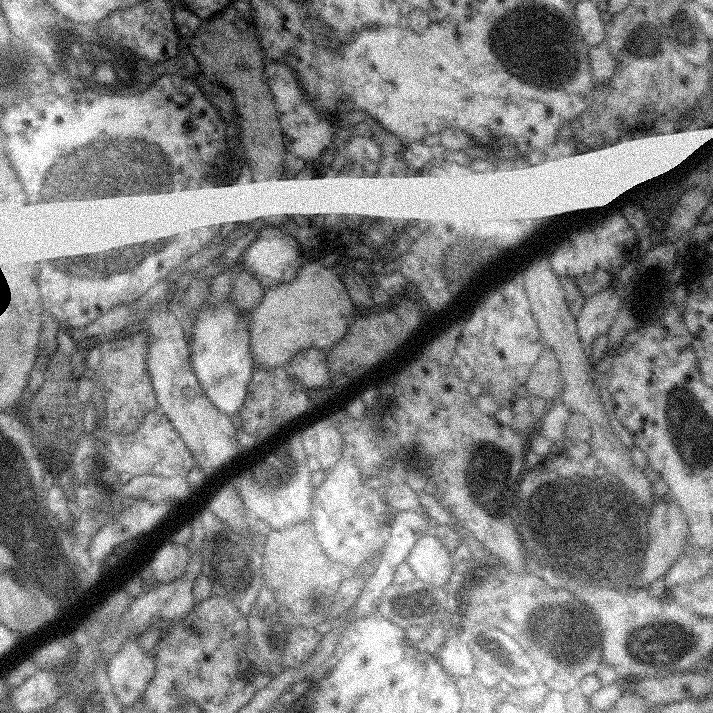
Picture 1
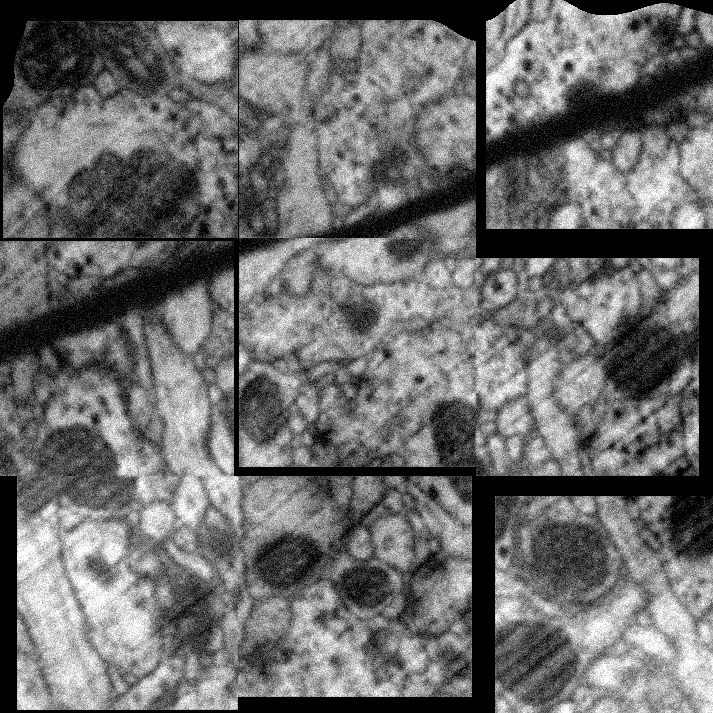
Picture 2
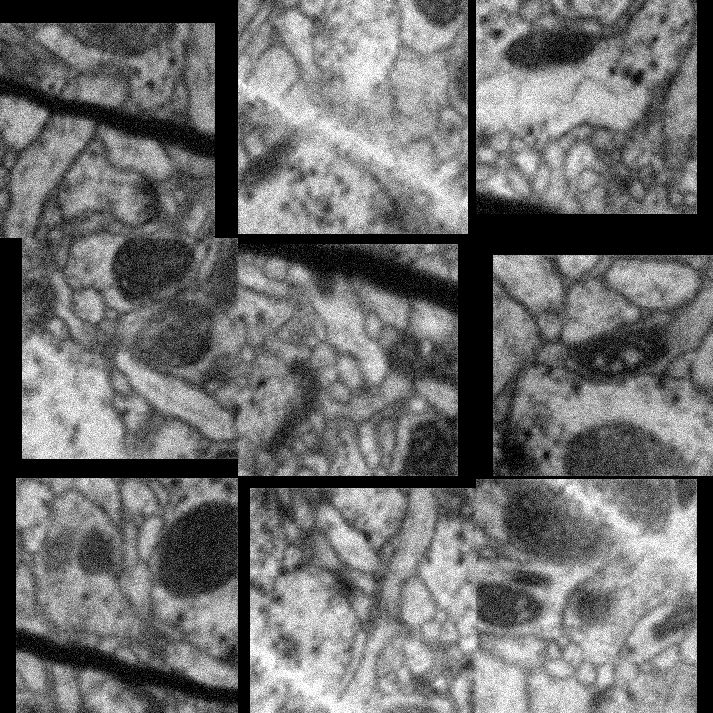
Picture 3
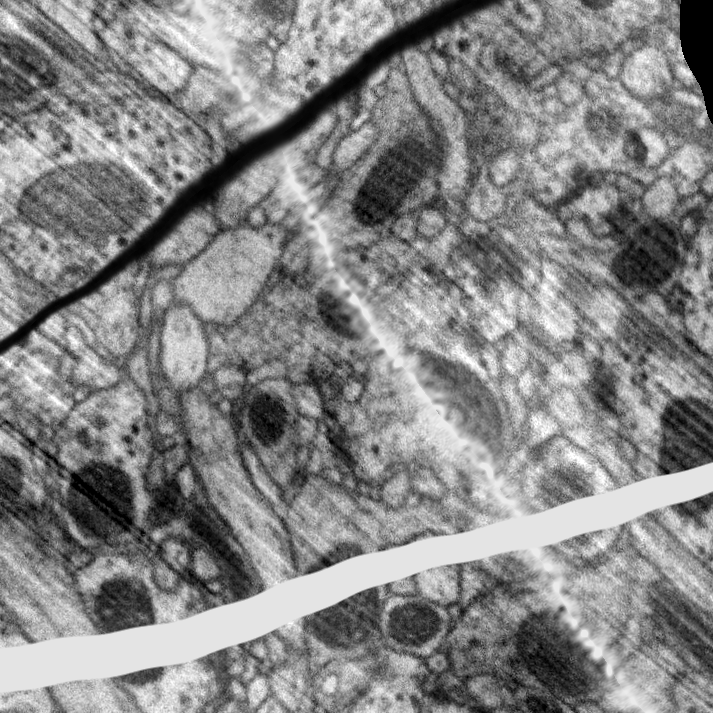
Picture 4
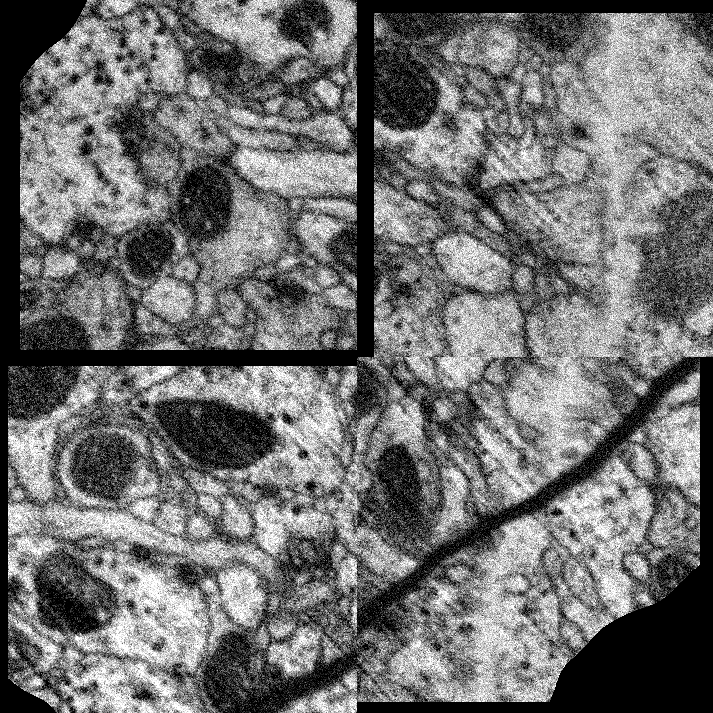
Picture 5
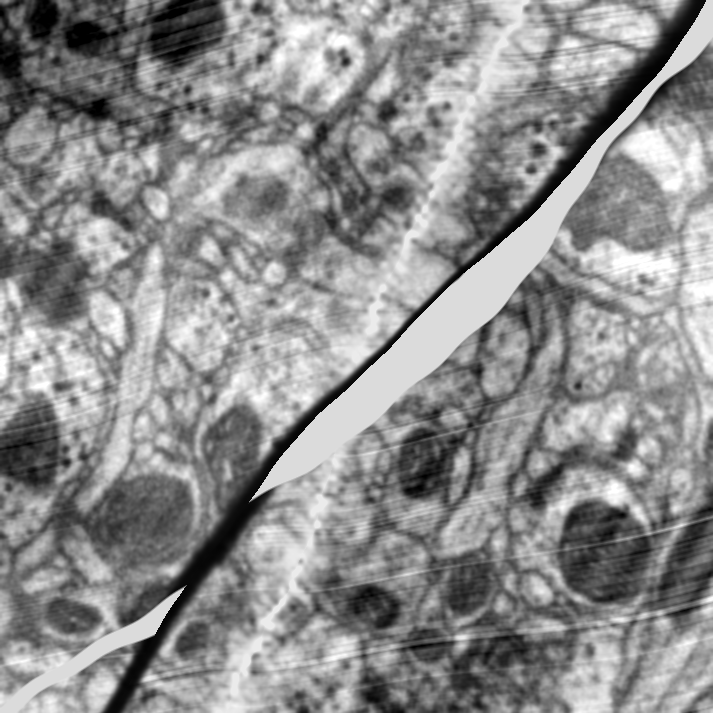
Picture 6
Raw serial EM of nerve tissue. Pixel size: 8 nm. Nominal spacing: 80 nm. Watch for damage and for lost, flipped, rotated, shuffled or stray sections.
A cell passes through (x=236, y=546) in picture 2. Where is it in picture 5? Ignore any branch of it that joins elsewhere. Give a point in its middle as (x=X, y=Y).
(x=281, y=142)

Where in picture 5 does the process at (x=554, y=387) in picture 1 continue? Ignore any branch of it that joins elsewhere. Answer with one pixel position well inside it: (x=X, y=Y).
(x=236, y=522)

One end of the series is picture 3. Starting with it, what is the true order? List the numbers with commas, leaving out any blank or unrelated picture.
3, 1, 6, 2, 5, 4

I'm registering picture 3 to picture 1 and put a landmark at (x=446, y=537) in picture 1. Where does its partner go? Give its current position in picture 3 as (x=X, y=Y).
(x=263, y=47)

